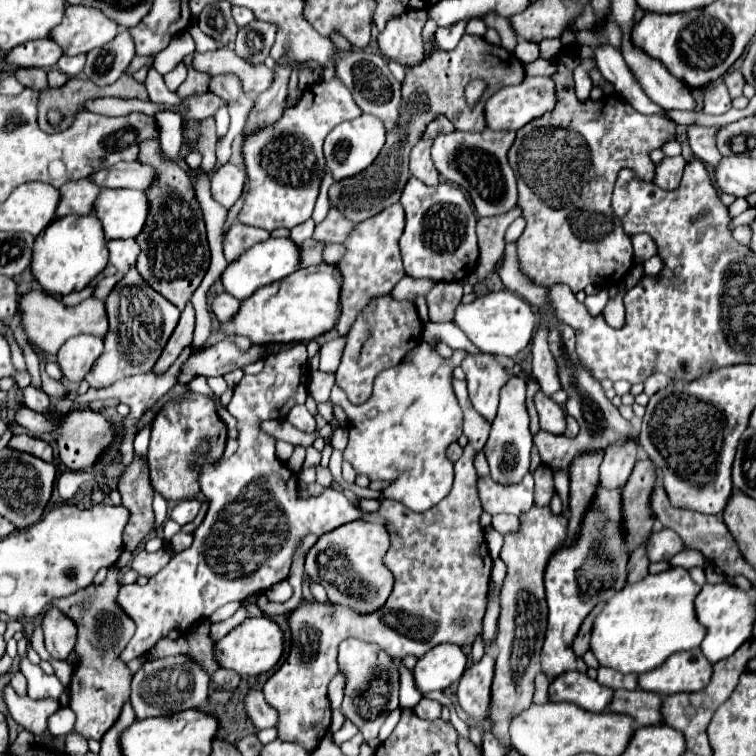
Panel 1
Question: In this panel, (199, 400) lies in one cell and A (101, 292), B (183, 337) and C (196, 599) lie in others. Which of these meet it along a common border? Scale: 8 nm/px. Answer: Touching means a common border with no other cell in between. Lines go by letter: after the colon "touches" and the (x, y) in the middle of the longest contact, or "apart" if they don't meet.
A: apart
B: apart
C: touches (208, 452)

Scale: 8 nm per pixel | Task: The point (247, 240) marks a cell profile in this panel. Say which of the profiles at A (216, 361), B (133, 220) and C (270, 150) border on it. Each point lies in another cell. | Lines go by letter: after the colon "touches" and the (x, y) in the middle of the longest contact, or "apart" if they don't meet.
A: apart
B: apart
C: touches (254, 225)

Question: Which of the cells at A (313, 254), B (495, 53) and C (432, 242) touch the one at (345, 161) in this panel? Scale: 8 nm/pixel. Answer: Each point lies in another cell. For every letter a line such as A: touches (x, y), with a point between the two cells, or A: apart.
A: apart
B: touches (369, 165)
C: apart

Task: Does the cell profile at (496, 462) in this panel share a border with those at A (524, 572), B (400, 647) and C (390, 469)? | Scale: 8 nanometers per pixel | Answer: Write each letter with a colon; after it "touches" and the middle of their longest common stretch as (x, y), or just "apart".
A: apart
B: touches (488, 434)
C: apart

